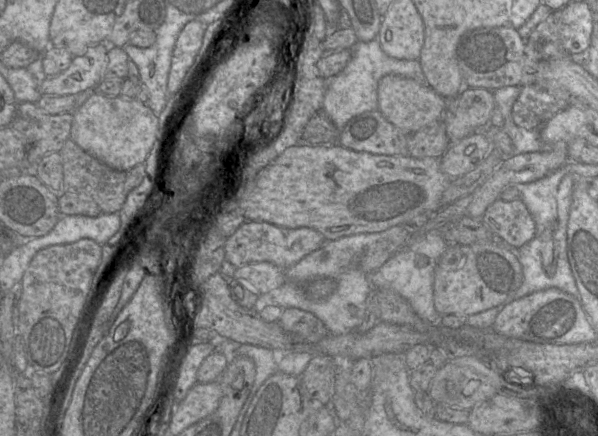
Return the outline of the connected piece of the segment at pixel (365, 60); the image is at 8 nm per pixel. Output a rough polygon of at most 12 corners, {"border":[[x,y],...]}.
{"border":[[358,40],[326,79],[323,111],[340,131],[378,109],[378,84],[393,74],[425,83],[418,60]]}

